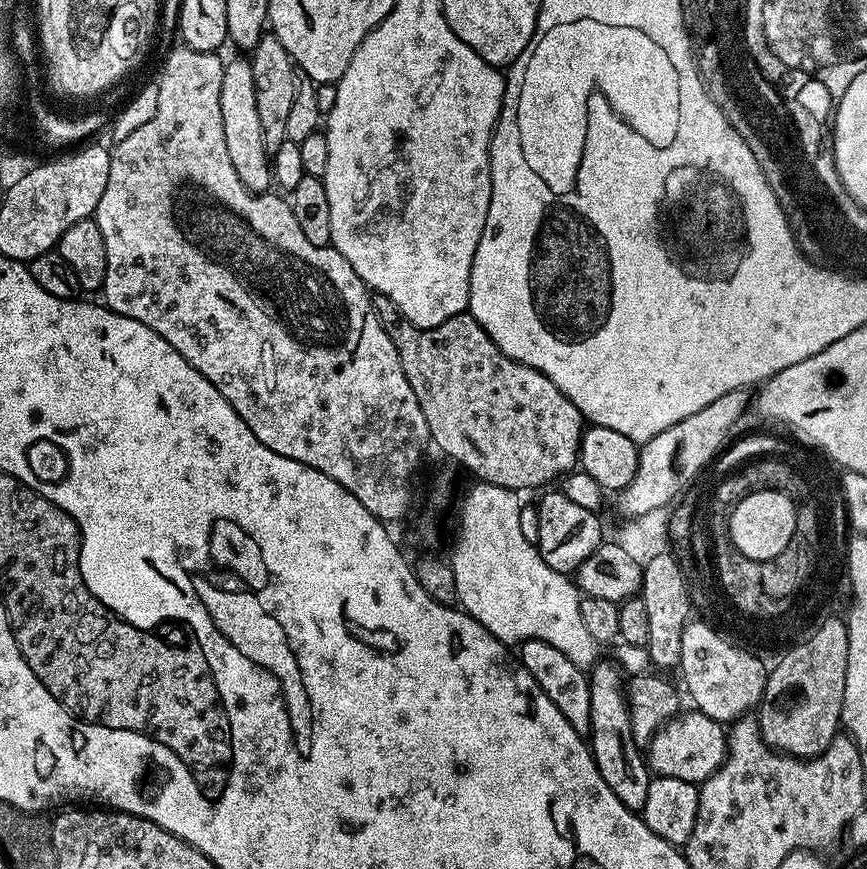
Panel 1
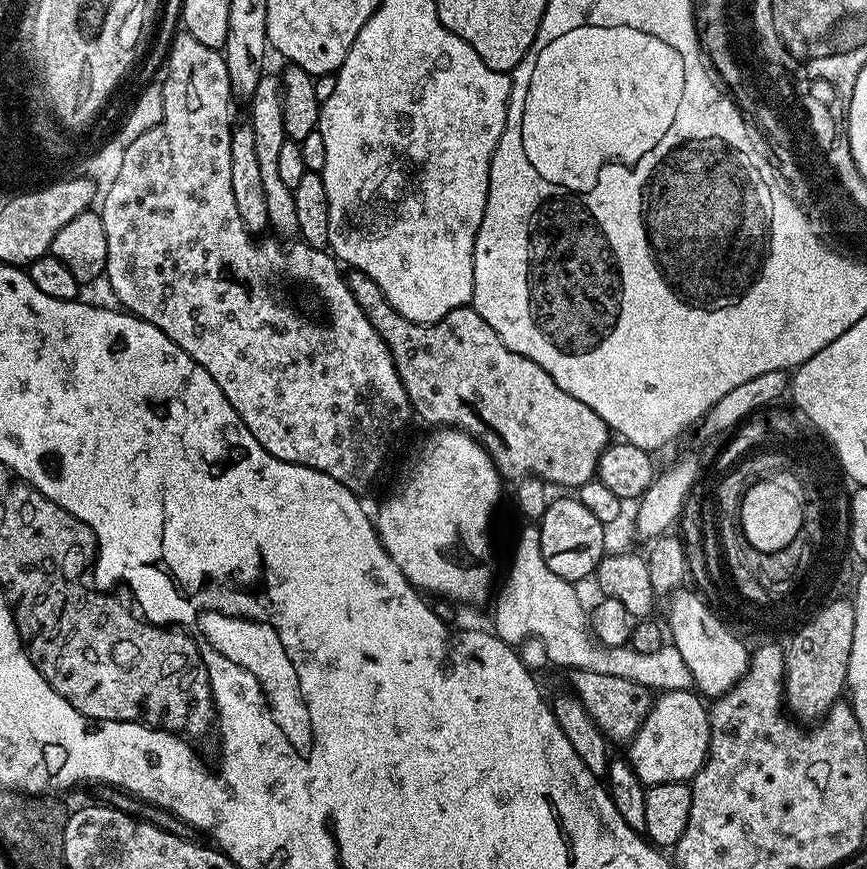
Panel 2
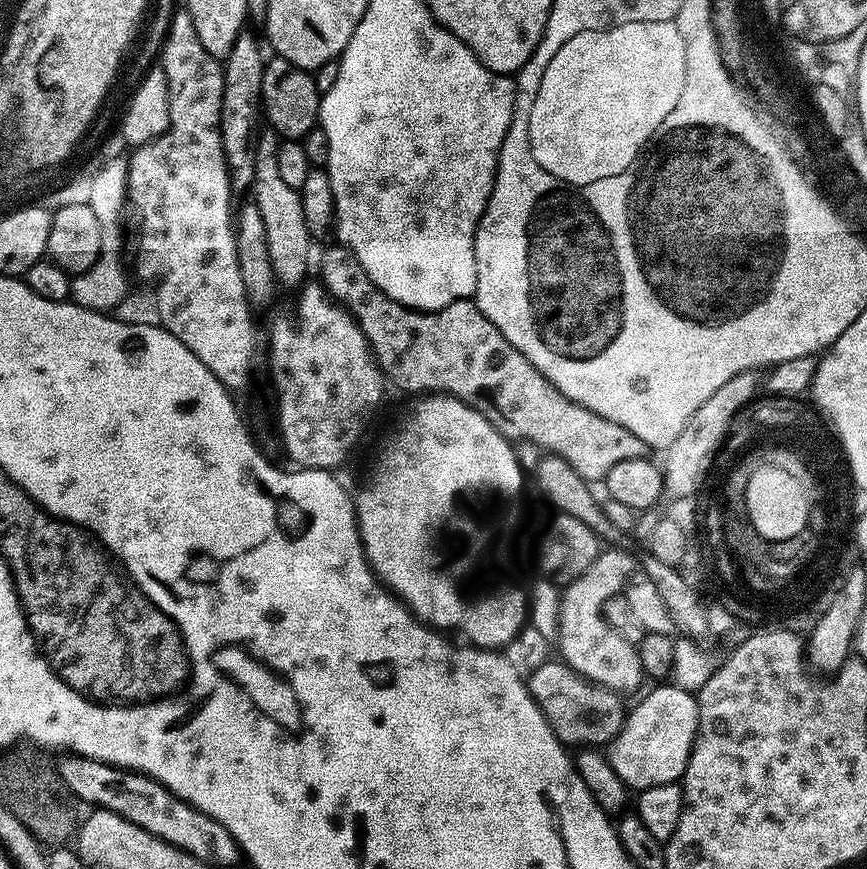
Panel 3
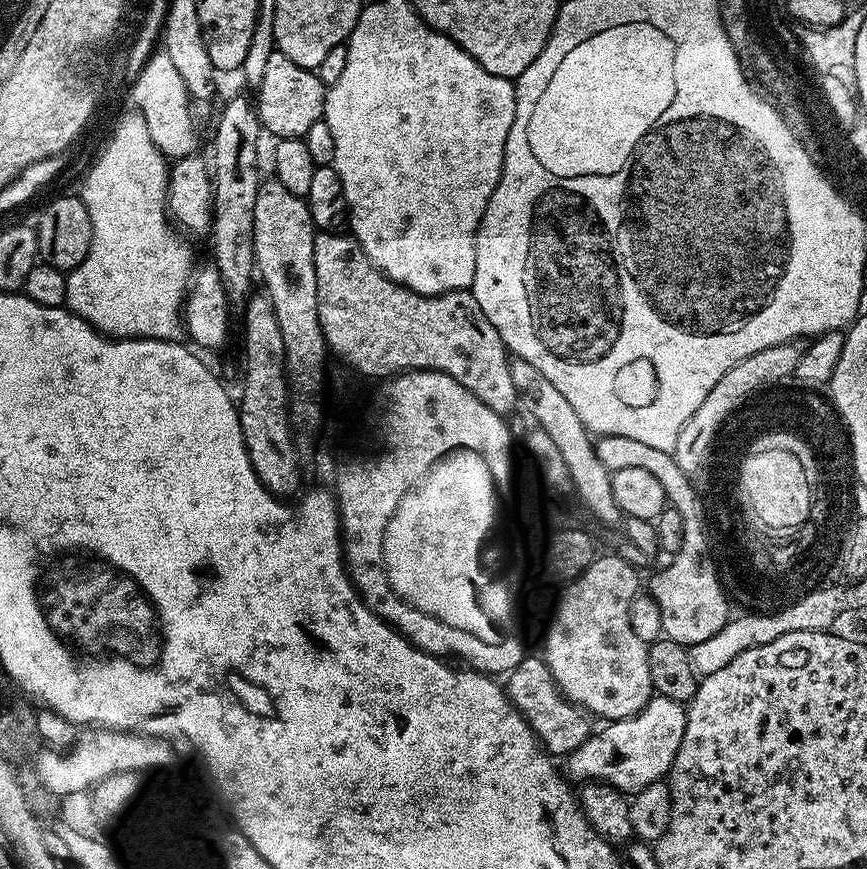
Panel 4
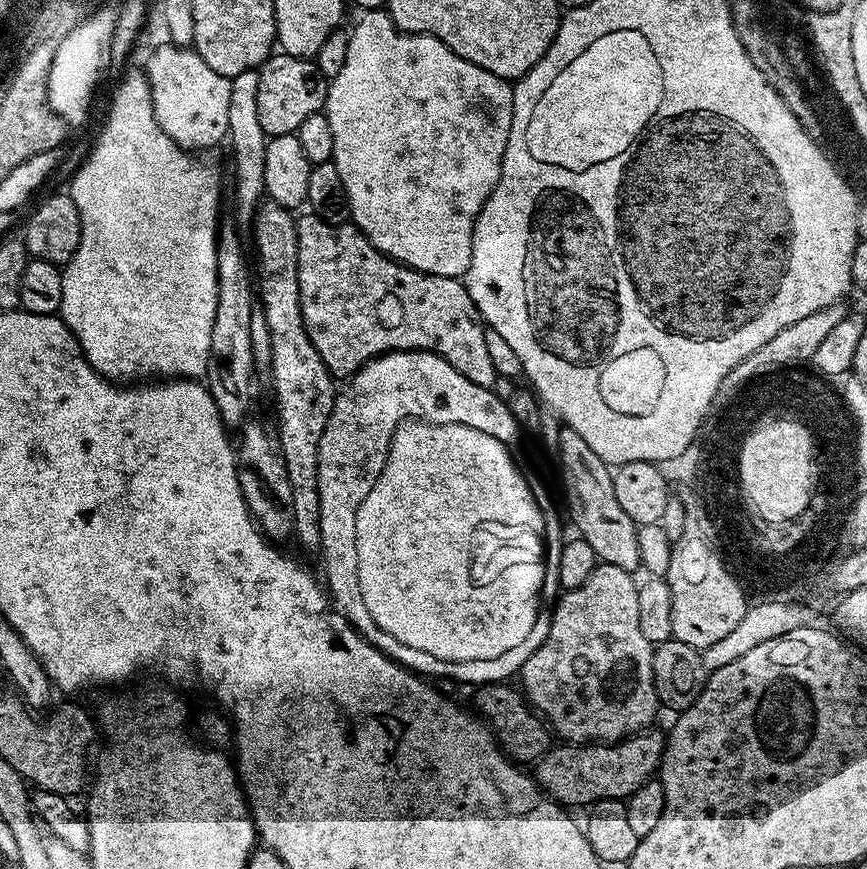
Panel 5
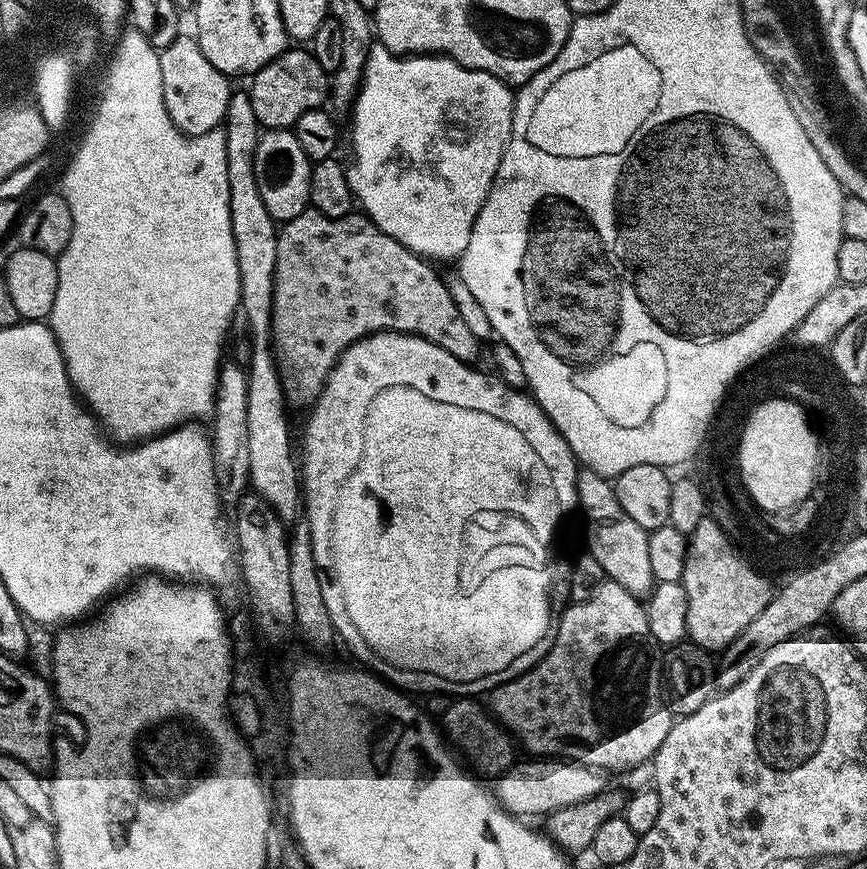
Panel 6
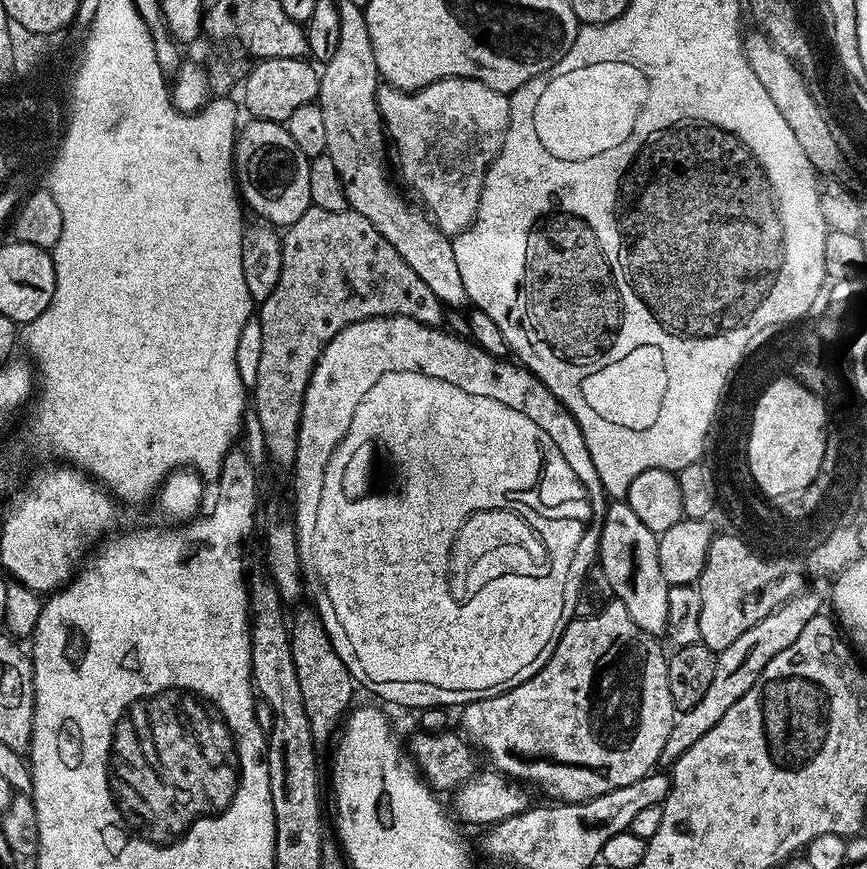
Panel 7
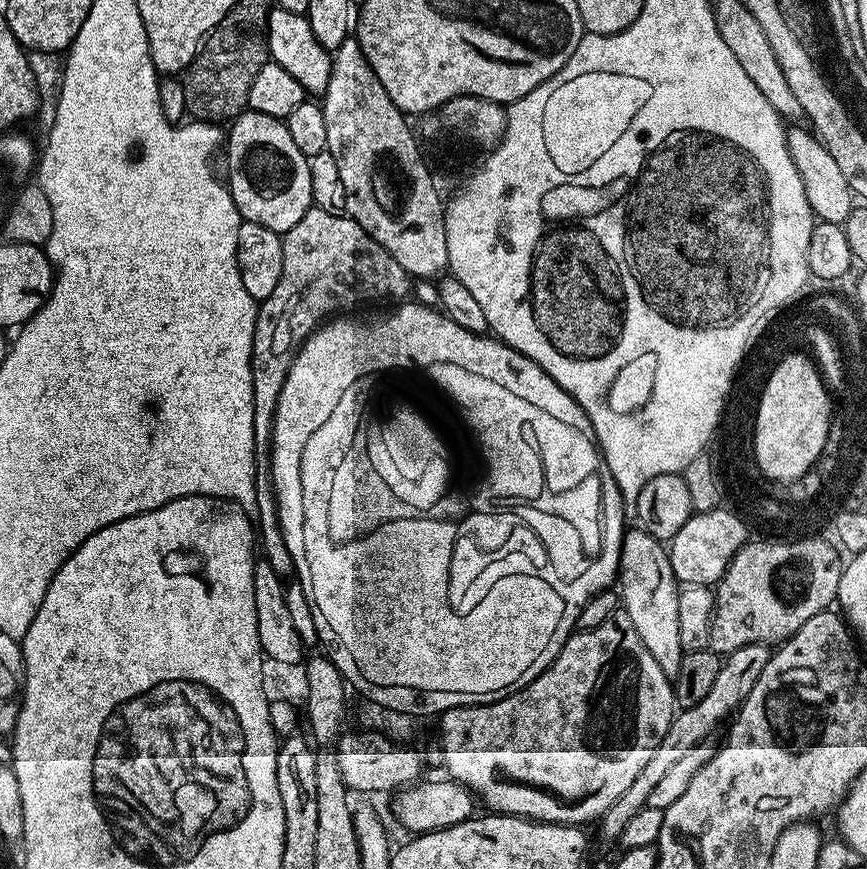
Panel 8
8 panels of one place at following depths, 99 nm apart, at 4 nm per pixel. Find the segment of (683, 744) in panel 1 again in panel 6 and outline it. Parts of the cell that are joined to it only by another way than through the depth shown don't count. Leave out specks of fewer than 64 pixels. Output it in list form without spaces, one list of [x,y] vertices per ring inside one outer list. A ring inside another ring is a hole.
[[[559,758],[524,759],[506,769],[494,784],[497,802],[511,813],[512,816],[519,816],[521,818],[540,816],[540,818],[547,818],[554,810],[562,810],[566,806],[574,806],[578,802],[586,802],[586,798],[594,798],[599,792],[605,791],[605,773],[599,768],[591,768],[585,764],[576,764],[572,760],[561,760]]]

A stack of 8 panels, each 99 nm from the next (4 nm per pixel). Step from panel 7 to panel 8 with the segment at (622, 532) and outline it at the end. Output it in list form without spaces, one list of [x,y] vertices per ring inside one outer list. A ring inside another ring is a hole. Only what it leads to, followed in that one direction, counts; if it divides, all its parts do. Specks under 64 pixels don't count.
[[[625,531],[622,542],[618,573],[618,593],[622,601],[622,611],[630,618],[630,622],[634,622],[634,630],[638,630],[642,646],[650,650],[650,655],[654,657],[654,662],[658,662],[662,674],[675,678],[685,654],[682,633],[678,631],[680,588],[670,566],[667,547],[648,532],[635,531]]]

